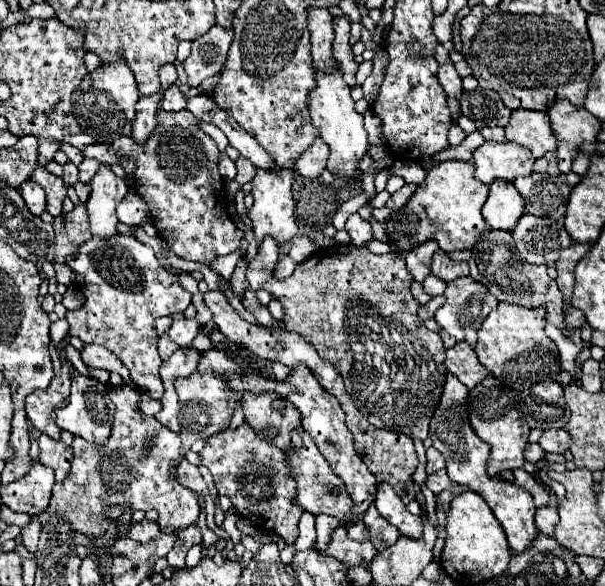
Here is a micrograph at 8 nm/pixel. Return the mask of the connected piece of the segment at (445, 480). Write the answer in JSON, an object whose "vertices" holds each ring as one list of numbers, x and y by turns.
{"vertices":[[437,470,435,474,427,476,427,488,429,488,433,494,441,494,443,490,453,488,453,486,457,486,457,482,453,482,453,480,447,476,445,470]]}

